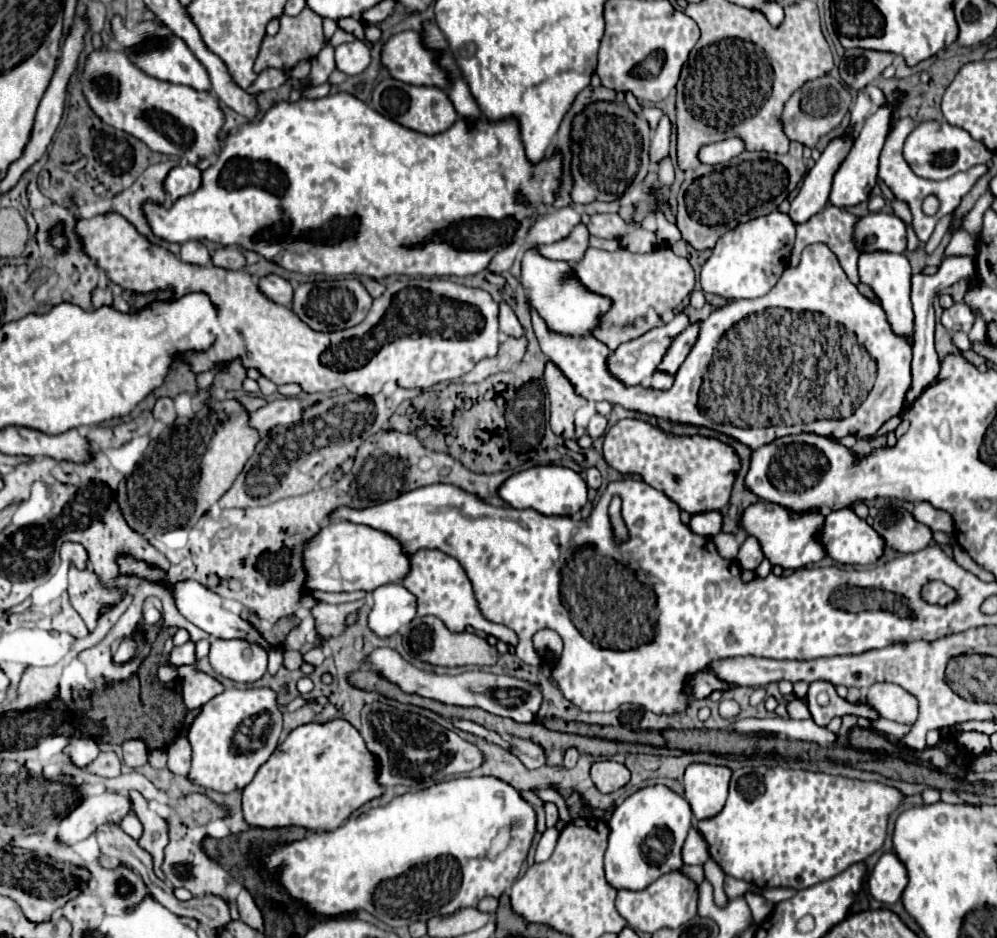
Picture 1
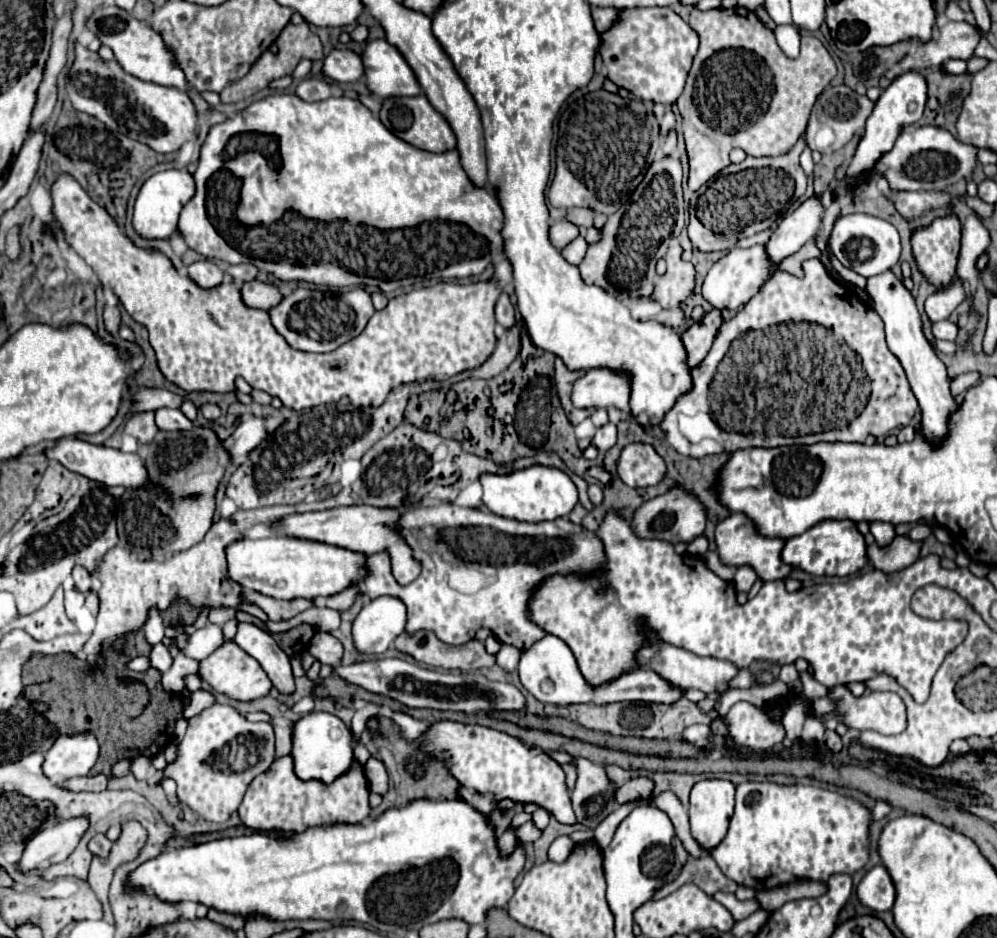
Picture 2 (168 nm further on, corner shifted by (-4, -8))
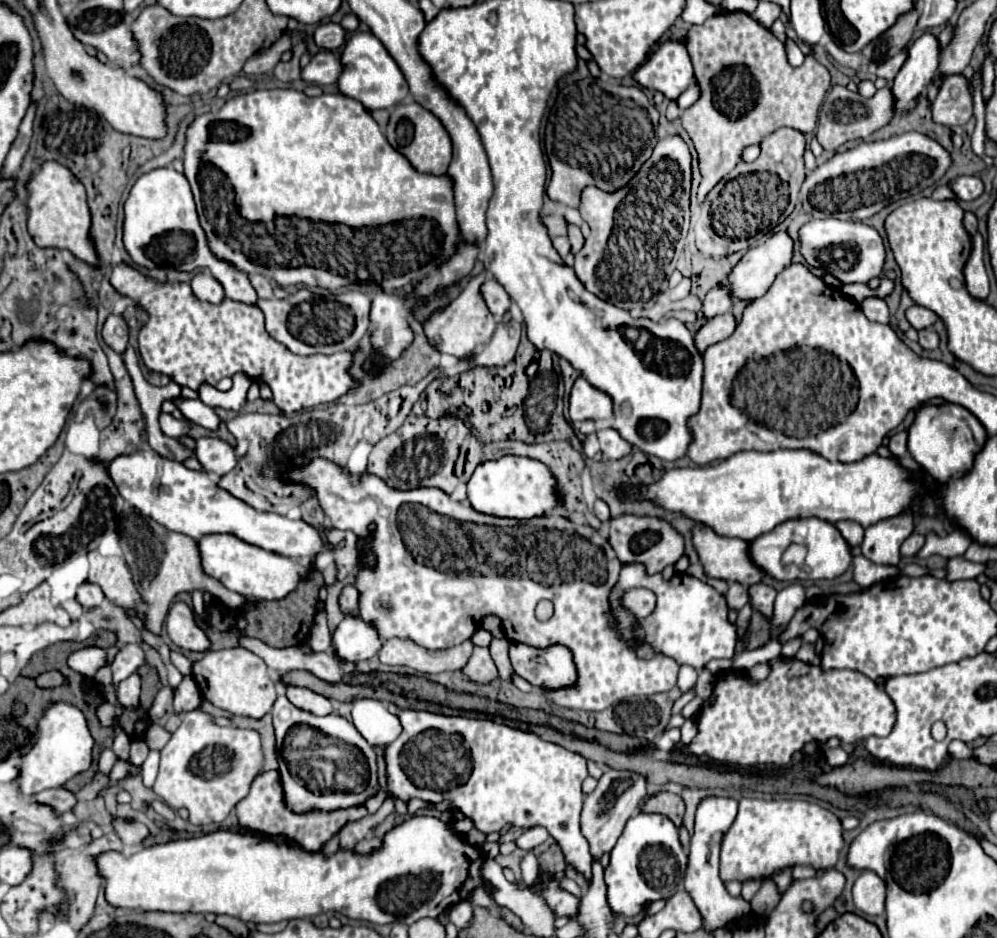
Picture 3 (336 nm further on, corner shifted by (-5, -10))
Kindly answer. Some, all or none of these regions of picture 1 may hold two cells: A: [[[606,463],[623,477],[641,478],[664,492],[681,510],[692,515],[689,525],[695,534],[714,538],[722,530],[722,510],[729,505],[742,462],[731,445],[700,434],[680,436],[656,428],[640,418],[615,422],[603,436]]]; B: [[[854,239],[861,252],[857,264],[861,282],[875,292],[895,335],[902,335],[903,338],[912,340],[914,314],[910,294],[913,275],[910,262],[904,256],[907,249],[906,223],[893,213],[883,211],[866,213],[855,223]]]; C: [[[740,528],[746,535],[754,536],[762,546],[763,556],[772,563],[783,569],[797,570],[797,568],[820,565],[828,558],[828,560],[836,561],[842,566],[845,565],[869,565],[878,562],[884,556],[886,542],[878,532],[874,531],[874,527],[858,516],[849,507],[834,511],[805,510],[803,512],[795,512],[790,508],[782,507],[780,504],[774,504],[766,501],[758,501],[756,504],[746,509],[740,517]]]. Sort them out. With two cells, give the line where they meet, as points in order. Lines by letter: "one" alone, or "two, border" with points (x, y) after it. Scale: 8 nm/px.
A: two, border (721, 511), (719, 509), (704, 510), (692, 515)
B: two, border (903, 253), (875, 250), (871, 253), (861, 254)
C: two, border (825, 512), (819, 539), (825, 548), (827, 557)

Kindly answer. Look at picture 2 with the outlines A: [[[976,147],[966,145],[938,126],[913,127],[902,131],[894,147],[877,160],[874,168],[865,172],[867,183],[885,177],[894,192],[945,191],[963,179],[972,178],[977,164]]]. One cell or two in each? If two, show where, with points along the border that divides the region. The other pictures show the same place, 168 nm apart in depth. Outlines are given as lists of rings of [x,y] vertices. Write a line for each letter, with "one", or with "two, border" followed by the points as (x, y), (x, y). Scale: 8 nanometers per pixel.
A: one

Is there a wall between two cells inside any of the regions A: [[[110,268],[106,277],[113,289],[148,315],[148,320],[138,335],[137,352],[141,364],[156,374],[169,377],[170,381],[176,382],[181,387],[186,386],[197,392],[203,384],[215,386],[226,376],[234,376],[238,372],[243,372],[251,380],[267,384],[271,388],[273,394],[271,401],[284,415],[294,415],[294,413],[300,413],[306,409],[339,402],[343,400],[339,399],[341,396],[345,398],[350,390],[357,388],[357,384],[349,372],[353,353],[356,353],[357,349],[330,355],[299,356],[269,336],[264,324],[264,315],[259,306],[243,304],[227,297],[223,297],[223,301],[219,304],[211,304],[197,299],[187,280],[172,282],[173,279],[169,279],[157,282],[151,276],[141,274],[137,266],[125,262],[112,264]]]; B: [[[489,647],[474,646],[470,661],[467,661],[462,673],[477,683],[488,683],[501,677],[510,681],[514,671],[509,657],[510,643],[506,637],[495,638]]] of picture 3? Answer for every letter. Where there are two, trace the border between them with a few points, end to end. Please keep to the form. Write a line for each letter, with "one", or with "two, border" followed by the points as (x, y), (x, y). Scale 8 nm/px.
A: one
B: two, border (489, 647), (489, 655), (498, 676)

